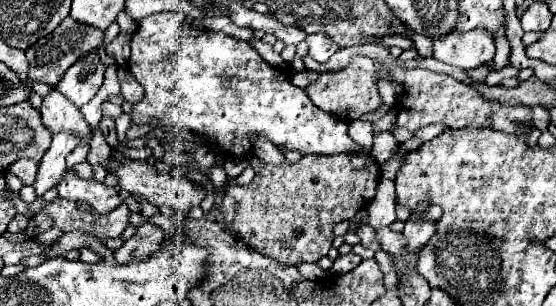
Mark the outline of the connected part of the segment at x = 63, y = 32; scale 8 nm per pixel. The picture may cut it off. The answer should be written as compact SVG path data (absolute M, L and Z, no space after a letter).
M68 17L60 23L60 27L54 33L40 39L36 45L32 45L26 51L26 57L30 61L28 79L48 83L48 85L56 85L56 83L60 83L60 77L64 77L64 73L70 65L74 65L80 57L84 57L84 53L98 51L98 47L102 43L104 43L104 31L92 29L90 25L80 25L78 21L72 21L72 17Z

